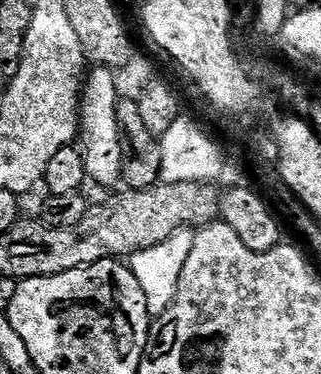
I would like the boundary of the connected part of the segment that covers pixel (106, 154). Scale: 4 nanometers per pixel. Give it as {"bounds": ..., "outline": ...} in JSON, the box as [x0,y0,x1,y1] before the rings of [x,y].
{"bounds":[78,66,124,186],"outline":[[[94,66],[87,73],[82,83],[82,96],[78,108],[80,127],[80,149],[86,165],[86,177],[91,183],[99,182],[102,186],[117,183],[122,176],[124,142],[118,129],[118,82],[114,79],[115,71],[109,66]]]}

